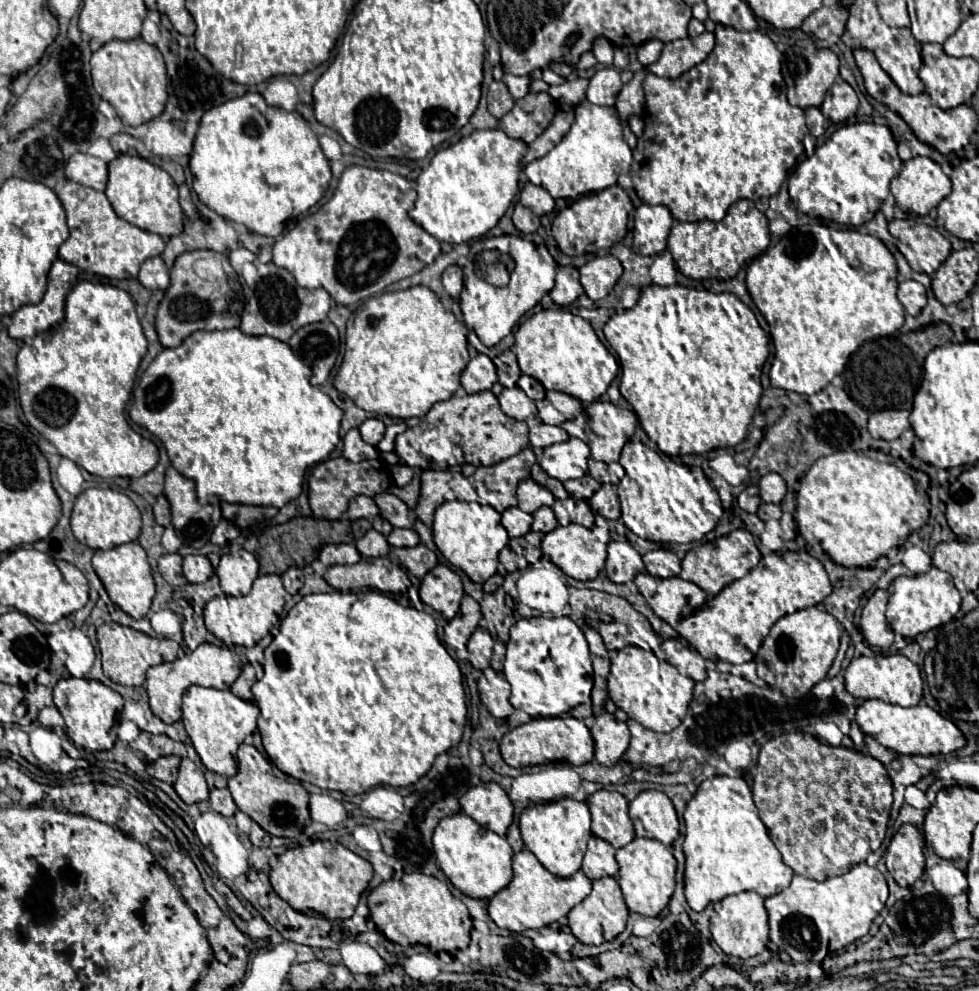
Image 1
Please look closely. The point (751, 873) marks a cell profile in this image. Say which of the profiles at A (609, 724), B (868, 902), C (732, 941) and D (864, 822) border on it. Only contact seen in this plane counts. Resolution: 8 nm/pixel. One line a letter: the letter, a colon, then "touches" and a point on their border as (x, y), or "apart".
A: apart
B: touches (781, 890)
C: touches (740, 892)
D: touches (768, 833)

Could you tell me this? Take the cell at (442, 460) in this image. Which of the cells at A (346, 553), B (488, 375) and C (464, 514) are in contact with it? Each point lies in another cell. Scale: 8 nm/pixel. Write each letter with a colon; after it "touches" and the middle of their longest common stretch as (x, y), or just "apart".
A: apart
B: touches (476, 392)
C: apart

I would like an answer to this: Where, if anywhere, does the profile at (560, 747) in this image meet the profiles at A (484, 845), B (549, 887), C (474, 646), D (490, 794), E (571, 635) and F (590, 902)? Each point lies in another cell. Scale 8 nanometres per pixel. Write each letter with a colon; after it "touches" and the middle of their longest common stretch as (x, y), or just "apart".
A: apart
B: apart
C: apart
D: apart
E: touches (549, 716)
F: apart

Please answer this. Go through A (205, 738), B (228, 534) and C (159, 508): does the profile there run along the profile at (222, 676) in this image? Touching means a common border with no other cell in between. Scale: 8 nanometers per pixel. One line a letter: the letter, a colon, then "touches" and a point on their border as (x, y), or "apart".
A: touches (200, 686)
B: apart
C: apart

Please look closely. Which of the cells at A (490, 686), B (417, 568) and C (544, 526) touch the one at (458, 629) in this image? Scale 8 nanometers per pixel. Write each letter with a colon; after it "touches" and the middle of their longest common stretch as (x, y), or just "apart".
A: apart
B: apart
C: apart

